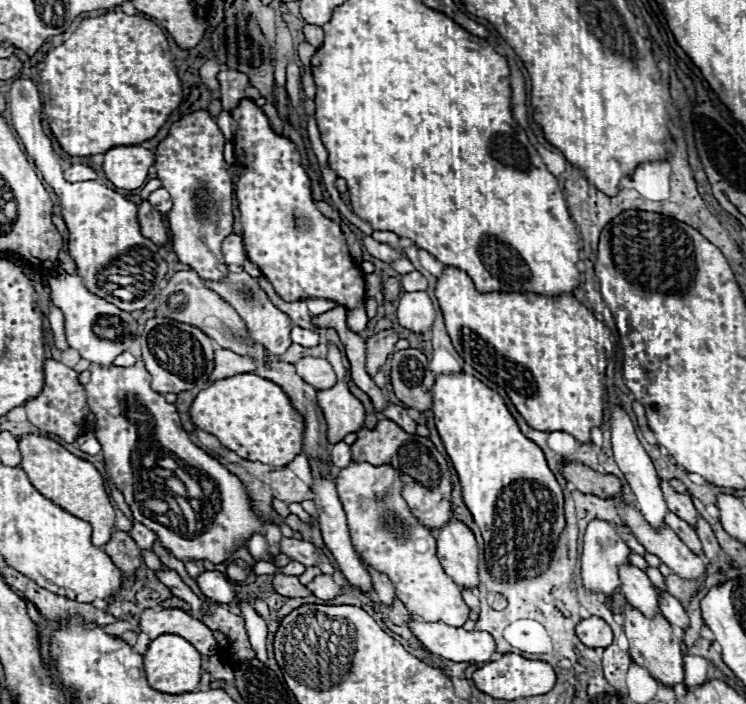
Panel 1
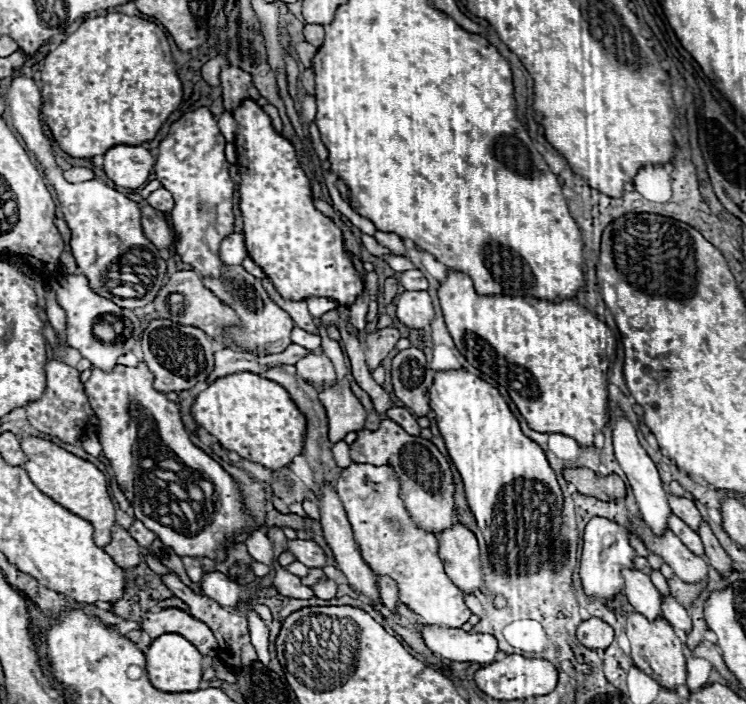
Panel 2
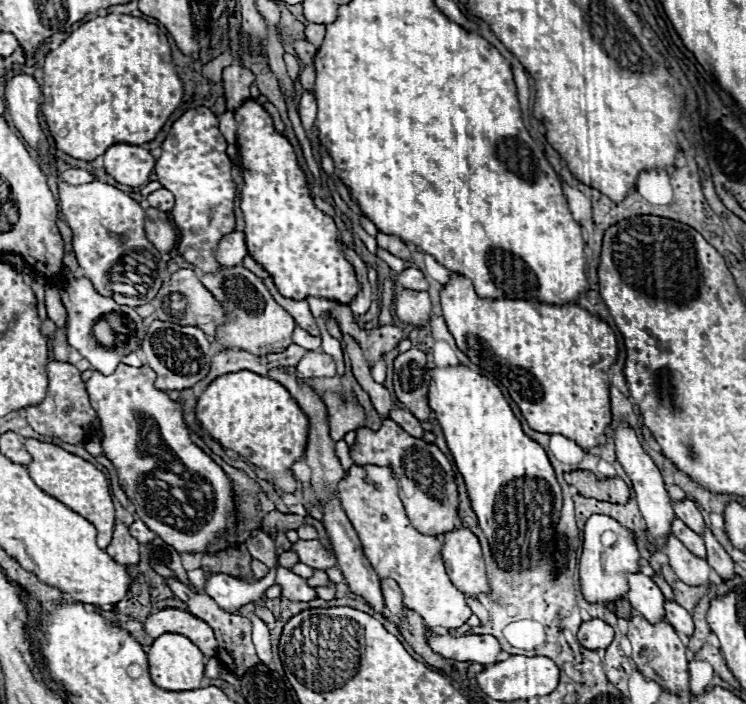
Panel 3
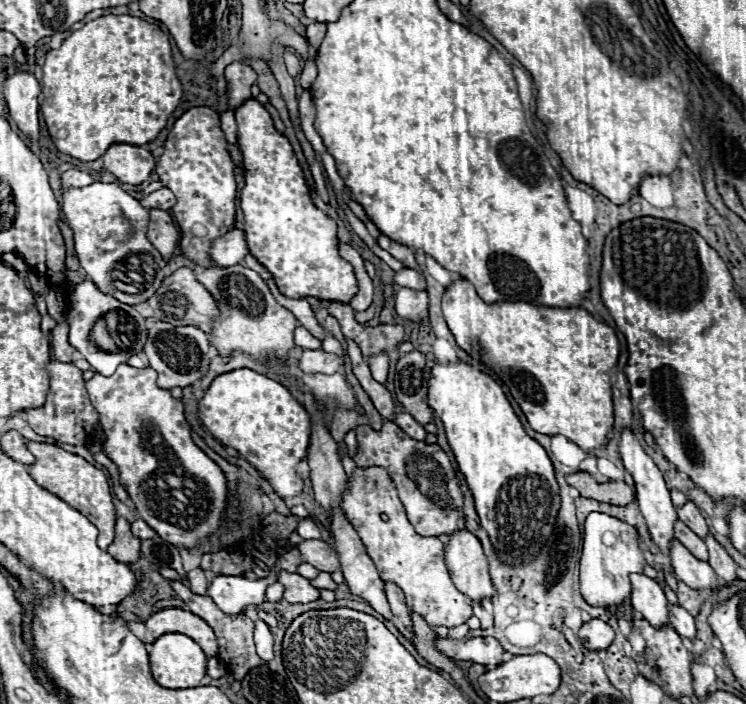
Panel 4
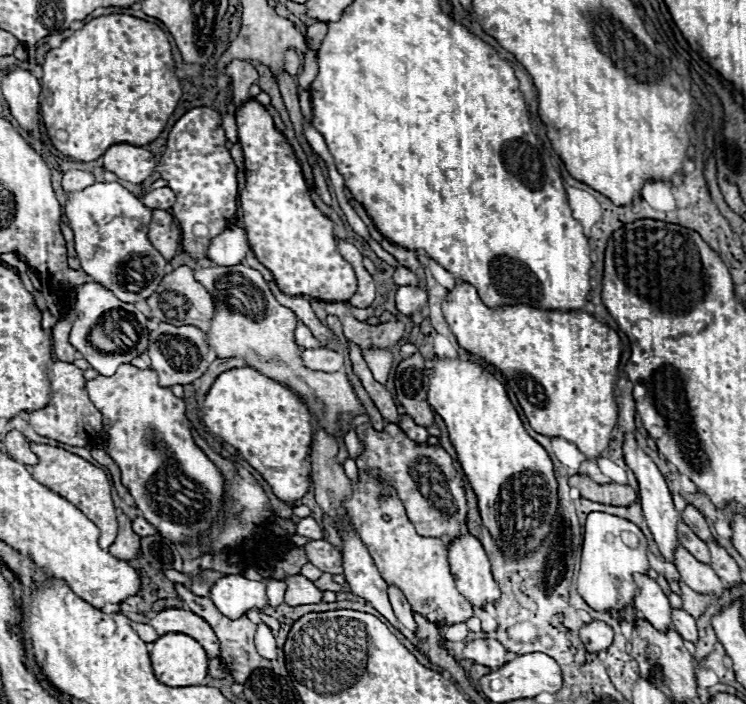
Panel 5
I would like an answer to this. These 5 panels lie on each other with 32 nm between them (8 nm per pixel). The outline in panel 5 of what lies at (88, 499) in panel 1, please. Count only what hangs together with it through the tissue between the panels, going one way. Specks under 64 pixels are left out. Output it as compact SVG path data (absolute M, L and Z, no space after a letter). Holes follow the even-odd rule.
M30 442L30 446L32 446L32 452L40 458L40 462L32 468L32 476L40 484L48 486L50 490L58 492L62 498L66 498L74 506L78 506L100 528L100 532L102 532L100 534L100 548L108 550L110 544L114 544L114 540L116 540L118 520L116 520L116 506L110 496L110 482L108 482L106 472L96 468L94 464L86 462L84 458L80 458L72 452L66 452L62 448L48 446L48 444L36 444L36 442Z

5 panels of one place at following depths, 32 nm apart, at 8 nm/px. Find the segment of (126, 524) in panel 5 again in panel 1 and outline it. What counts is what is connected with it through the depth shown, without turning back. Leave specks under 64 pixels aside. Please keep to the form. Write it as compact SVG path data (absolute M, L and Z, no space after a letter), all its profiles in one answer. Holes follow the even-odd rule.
M122 530L112 532L112 540L104 546L104 552L124 574L132 574L142 564L140 548L134 544L134 540L130 540L128 532Z

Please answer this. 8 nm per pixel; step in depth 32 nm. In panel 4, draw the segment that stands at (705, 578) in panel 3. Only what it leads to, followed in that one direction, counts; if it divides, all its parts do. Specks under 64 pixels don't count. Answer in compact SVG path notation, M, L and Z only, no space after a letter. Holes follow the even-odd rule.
M678 540L672 542L670 550L670 560L676 570L676 578L688 584L694 590L714 590L718 592L720 584L714 578L714 570L710 568L708 562L702 562L694 558Z

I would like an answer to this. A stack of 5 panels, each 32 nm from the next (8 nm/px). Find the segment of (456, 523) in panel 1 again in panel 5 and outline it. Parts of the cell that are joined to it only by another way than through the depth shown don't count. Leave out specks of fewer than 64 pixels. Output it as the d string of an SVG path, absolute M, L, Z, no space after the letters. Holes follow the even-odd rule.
M460 536L448 546L448 562L458 592L476 608L496 604L500 586L492 576L490 560L474 536Z

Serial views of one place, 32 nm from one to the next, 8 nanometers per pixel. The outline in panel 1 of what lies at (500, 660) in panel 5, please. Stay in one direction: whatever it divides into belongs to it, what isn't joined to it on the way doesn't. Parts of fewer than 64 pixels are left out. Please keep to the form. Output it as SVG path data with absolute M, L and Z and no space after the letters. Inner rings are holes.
M414 622L408 627L422 644L436 656L452 662L490 662L496 652L496 642L488 632L466 632L464 628L452 628L444 622Z

